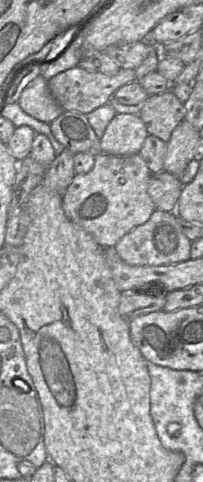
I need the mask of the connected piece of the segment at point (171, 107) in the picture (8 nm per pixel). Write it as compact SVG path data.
M173 90L149 95L141 104L139 116L143 120L149 135L168 142L175 128L185 119L186 108Z

